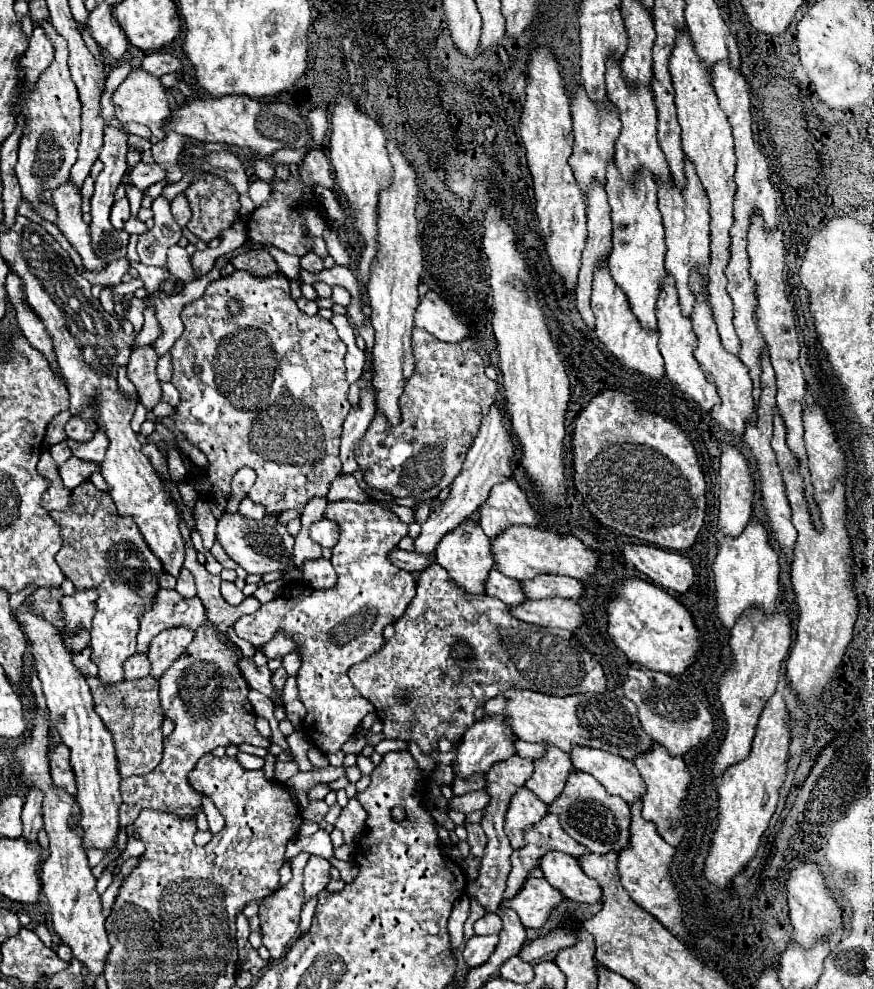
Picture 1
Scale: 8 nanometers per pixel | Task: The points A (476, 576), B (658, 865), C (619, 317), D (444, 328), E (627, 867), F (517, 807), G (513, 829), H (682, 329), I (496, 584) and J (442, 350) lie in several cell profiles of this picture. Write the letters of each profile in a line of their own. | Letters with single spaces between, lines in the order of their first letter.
A
B E
C
D
F G
H
I
J

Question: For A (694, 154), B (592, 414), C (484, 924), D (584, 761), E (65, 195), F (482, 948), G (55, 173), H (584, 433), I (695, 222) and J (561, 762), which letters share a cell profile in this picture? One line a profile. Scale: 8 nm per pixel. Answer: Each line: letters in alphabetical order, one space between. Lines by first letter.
A
B H
C
D
E
F
G
I
J

